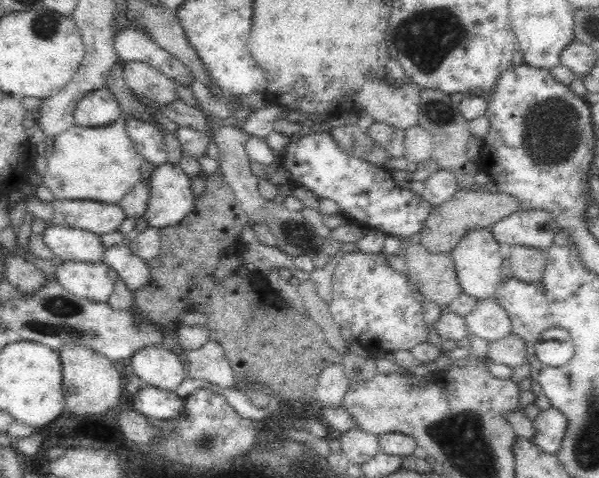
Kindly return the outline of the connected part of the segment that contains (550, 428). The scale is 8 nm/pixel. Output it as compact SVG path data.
M550 406L549 409L537 414L533 424L536 434L531 441L544 452L557 454L568 428L567 418L557 408Z

